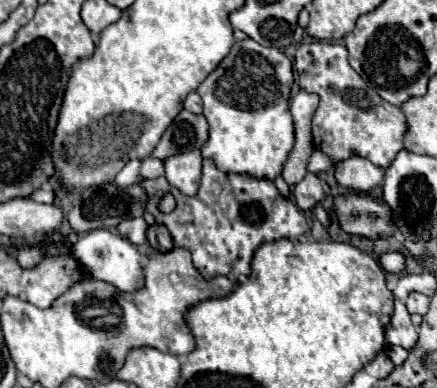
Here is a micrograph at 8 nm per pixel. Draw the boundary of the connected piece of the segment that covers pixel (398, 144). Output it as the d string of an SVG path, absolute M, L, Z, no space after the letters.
M310 42L302 44L296 54L300 90L320 96L320 106L312 120L314 146L334 162L352 156L368 158L380 168L388 168L394 156L404 148L402 140L408 130L406 118L398 106L382 100L348 64L348 50L342 44Z

